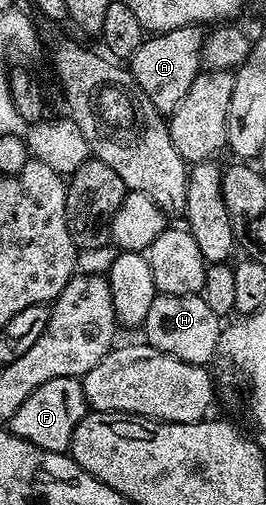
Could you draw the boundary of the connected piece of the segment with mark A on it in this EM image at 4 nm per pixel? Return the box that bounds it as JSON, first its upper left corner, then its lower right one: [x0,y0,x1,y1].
[129,24,206,114]

